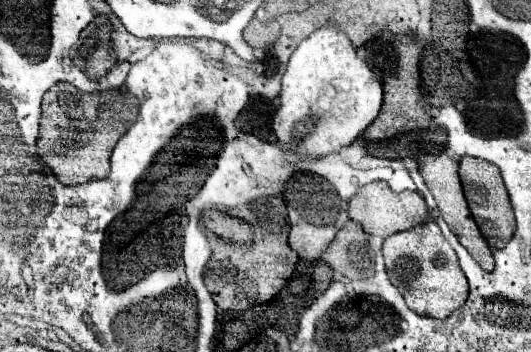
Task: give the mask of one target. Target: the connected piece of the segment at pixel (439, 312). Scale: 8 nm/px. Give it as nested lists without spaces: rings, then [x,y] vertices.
[[[426,219],[424,223],[408,231],[394,233],[392,237],[384,239],[382,253],[386,259],[386,269],[392,285],[400,289],[408,307],[418,315],[444,319],[454,309],[460,309],[464,305],[468,297],[466,275],[458,265],[452,245],[442,237],[434,219]]]

